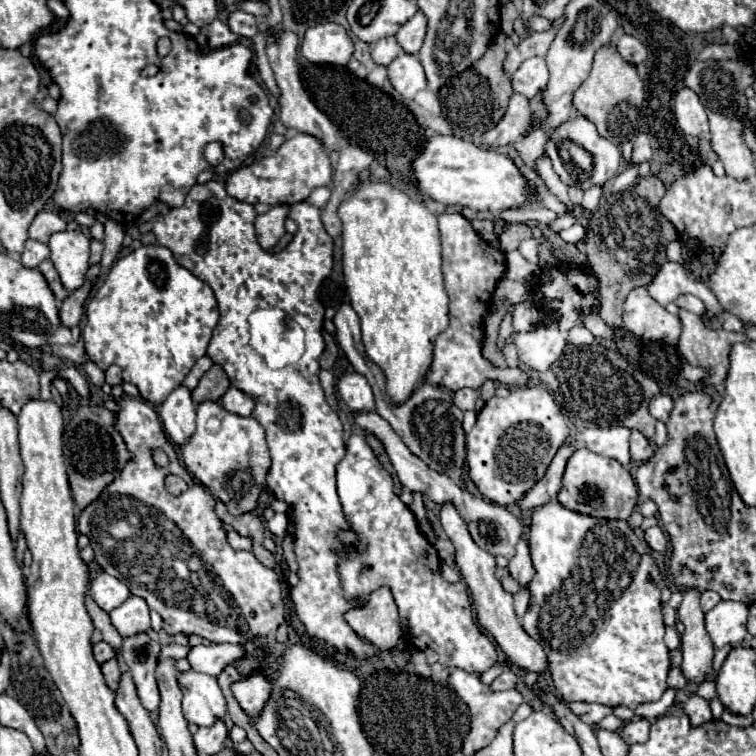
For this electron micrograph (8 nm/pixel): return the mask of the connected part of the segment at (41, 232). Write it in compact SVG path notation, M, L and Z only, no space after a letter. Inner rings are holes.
M42 210L36 214L28 232L30 232L30 238L40 240L40 242L48 242L50 236L60 230L66 230L66 220L62 220L58 212Z

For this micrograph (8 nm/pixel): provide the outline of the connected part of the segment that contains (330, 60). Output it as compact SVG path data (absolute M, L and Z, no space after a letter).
M326 22L306 30L302 40L302 56L314 64L346 66L354 54L354 42L344 26Z

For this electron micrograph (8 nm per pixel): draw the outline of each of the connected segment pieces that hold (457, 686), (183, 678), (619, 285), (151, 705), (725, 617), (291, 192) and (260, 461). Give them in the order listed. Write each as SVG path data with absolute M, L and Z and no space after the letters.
M454 668L448 676L448 686L470 708L470 732L468 734L496 734L496 730L512 718L522 704L522 694L516 690L494 692L476 674L468 674Z
M188 670L180 672L178 684L184 694L182 710L188 722L194 722L198 726L212 726L218 718L224 718L226 700L216 678Z
M650 176L650 204L646 198L638 196L636 184L618 196L610 196L600 214L592 214L586 230L586 252L588 262L596 276L600 278L598 310L602 320L616 328L622 324L622 302L634 286L646 286L650 278L658 272L658 266L666 262L664 248L670 240L678 240L676 228L660 214L658 202L666 192L664 182L658 176Z
M146 632L124 638L120 654L130 668L132 680L138 688L138 696L148 712L156 712L160 706L160 690L156 680L156 668L160 660L160 644Z
M720 600L712 610L706 612L706 632L710 634L714 648L738 644L746 638L748 612L750 612L748 604L732 600Z
M296 134L288 138L276 152L276 156L262 158L256 164L242 166L232 172L226 180L226 190L232 198L248 202L248 204L296 204L302 202L314 188L332 184L332 164L330 154L324 148L322 140L312 134Z
M206 400L198 404L196 432L182 446L182 460L190 474L194 474L194 478L214 494L214 498L222 500L232 514L244 514L256 508L272 466L262 424L252 416L242 418L228 412L220 400Z

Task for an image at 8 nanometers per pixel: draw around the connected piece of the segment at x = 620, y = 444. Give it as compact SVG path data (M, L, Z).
M614 426L614 428L596 428L596 430L584 430L576 434L576 440L586 446L588 450L618 460L622 466L628 466L632 462L630 458L630 428Z

